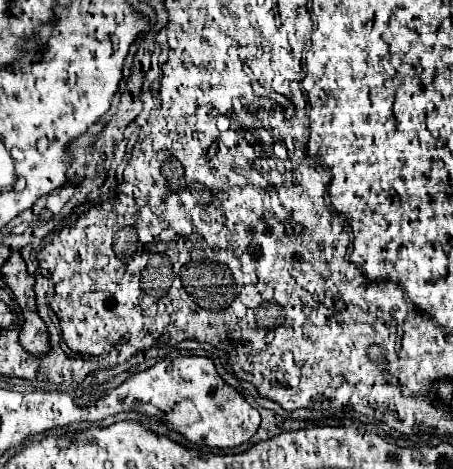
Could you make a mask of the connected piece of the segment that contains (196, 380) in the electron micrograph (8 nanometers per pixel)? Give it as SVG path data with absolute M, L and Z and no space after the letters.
M194 355L176 357L176 359L166 359L166 365L158 361L150 369L132 375L124 385L130 387L128 393L132 399L142 399L143 404L152 403L160 411L170 411L182 397L192 399L202 417L198 423L190 427L182 427L180 433L188 441L198 445L220 447L220 449L238 447L246 443L260 427L260 413L234 387L222 381L222 377L214 367L214 361L208 357L194 357Z

